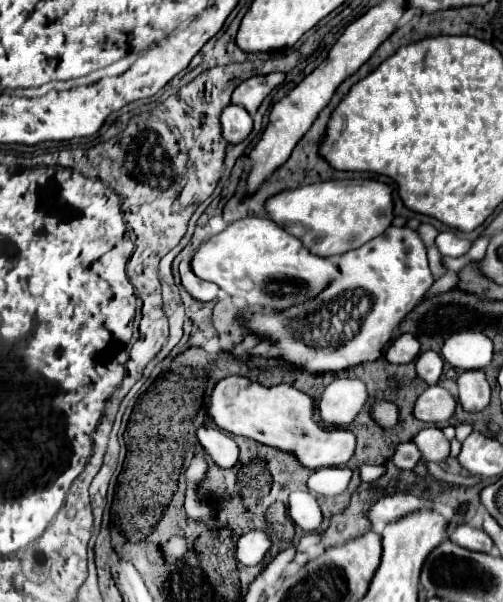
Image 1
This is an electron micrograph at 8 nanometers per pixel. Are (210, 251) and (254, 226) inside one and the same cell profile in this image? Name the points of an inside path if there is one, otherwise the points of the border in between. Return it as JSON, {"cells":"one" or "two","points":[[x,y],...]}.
{"cells":"one","points":[[233,243]]}

